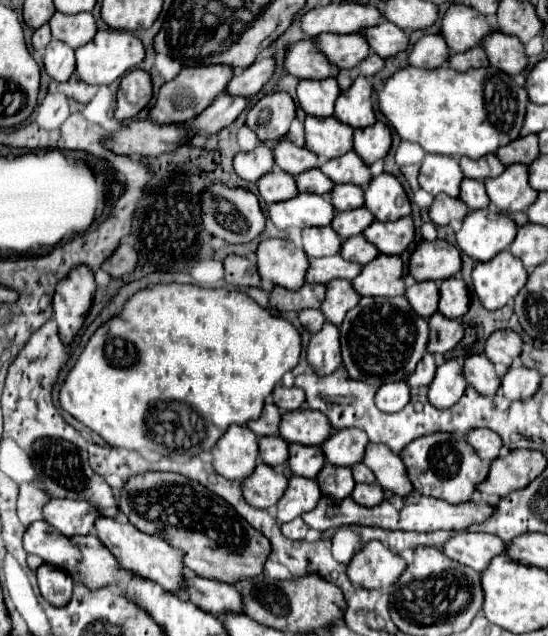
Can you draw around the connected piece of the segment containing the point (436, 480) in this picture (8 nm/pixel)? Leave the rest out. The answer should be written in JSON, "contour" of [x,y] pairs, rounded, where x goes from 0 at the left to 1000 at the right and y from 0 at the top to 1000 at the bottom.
{"contour":[[[808,679],[754,692],[732,711],[732,723],[743,733],[743,748],[757,774],[768,774],[786,783],[805,783],[819,792],[852,789],[856,780],[867,774],[867,764],[885,755],[892,739],[892,730],[878,726],[878,720],[867,714],[867,708],[859,708],[849,689],[838,689],[834,695],[834,689]]]}

